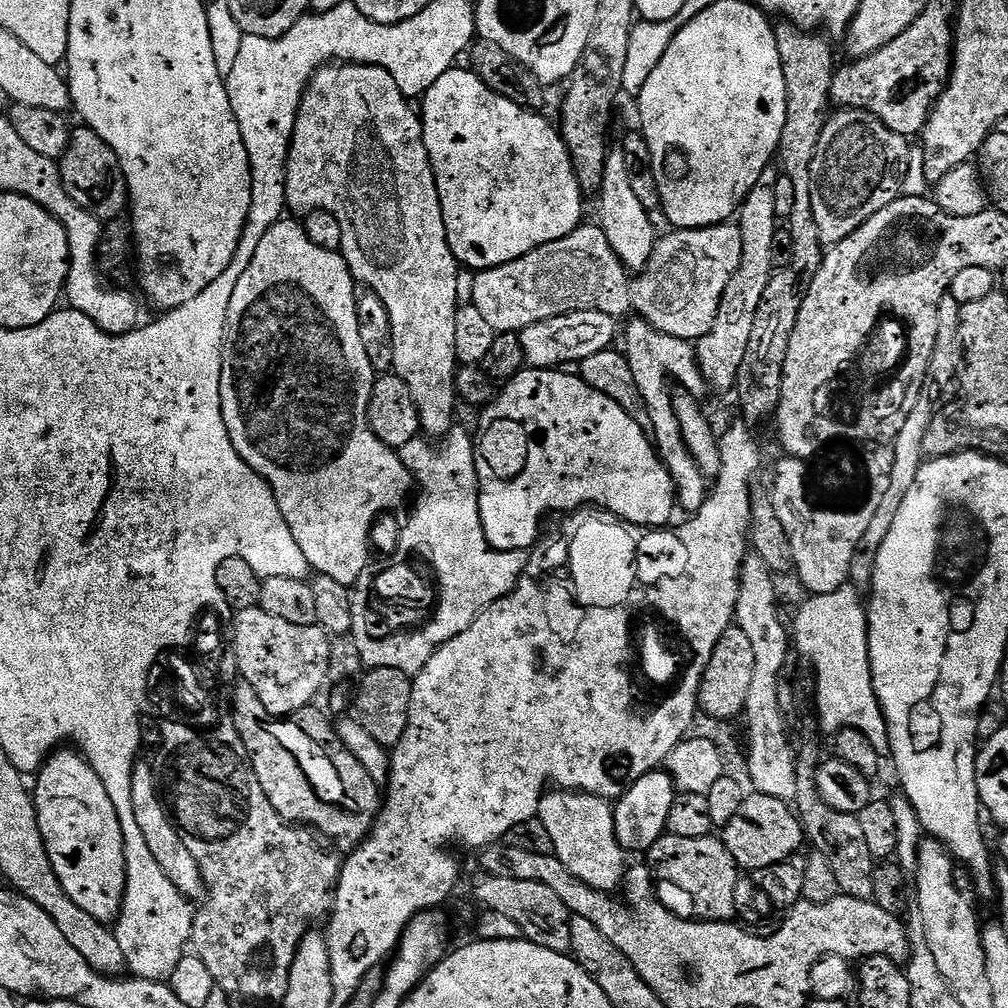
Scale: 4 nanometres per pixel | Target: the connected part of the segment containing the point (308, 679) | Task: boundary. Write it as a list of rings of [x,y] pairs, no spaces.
[[[259,606],[241,608],[235,613],[236,625],[230,628],[230,651],[236,655],[236,670],[243,683],[254,686],[254,694],[266,706],[271,716],[293,716],[298,710],[309,707],[310,702],[320,692],[324,679],[330,675],[332,663],[331,639],[329,633],[316,624],[296,626],[283,618],[266,614]]]

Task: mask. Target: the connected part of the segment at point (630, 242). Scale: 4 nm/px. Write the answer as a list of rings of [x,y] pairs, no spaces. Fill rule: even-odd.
[[[616,146],[609,151],[598,199],[600,199],[598,226],[606,234],[606,242],[610,242],[614,254],[618,254],[625,268],[642,270],[650,262],[658,239],[658,231],[656,232],[655,226],[652,225],[653,213],[648,212],[646,206],[642,206],[642,202],[634,194],[626,170],[623,147]]]

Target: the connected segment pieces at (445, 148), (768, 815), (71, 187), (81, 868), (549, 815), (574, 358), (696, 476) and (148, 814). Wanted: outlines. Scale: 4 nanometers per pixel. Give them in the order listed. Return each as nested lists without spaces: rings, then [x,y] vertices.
[[[451,68],[424,93],[424,145],[442,202],[446,238],[456,263],[465,269],[483,270],[514,262],[550,242],[558,242],[558,238],[566,238],[566,234],[580,227],[585,219],[586,194],[580,189],[557,125],[540,116],[544,114],[539,111],[519,108],[510,98],[502,98],[502,94],[490,90],[476,72],[464,68]]]
[[[757,791],[745,795],[742,810],[738,810],[738,814],[723,825],[722,832],[726,850],[730,850],[737,868],[745,873],[760,874],[776,863],[791,860],[797,855],[795,852],[806,844],[806,833],[793,805],[787,800],[772,798],[770,794]]]
[[[87,126],[73,127],[68,138],[66,154],[58,163],[62,180],[70,198],[101,222],[119,220],[129,211],[128,182],[124,177],[118,154],[98,138],[98,134]]]
[[[56,750],[45,759],[42,767],[39,769],[38,775],[35,777],[36,788],[34,784],[34,799],[36,801],[36,817],[38,818],[38,826],[42,830],[42,838],[44,839],[44,849],[48,852],[50,862],[54,866],[54,874],[58,874],[58,882],[62,882],[62,890],[66,890],[66,894],[78,906],[82,906],[82,910],[86,910],[86,914],[90,914],[90,918],[98,918],[105,922],[112,922],[117,915],[121,915],[124,906],[124,891],[126,890],[126,854],[124,853],[124,835],[122,834],[122,822],[118,818],[118,810],[114,810],[114,802],[110,802],[110,794],[106,790],[106,786],[102,782],[102,778],[98,778],[98,774],[94,774],[94,770],[87,760],[80,755],[79,751],[64,752],[68,750]]]
[[[548,790],[540,800],[540,811],[538,818],[542,826],[550,833],[554,841],[554,855],[560,859],[562,866],[574,874],[582,882],[599,892],[615,893],[623,885],[626,875],[626,853],[624,847],[616,837],[614,826],[614,808],[609,801],[603,800],[601,796],[591,796],[585,792],[574,792],[571,790]]]
[[[594,310],[571,312],[570,314],[562,314],[558,318],[546,318],[542,322],[534,322],[534,326],[530,326],[520,333],[525,361],[533,368],[546,368],[549,370],[560,370],[565,366],[579,365],[581,360],[590,358],[590,354],[598,354],[617,343],[618,328],[616,332],[616,324],[618,324],[617,317],[605,312],[595,312]]]
[[[632,318],[628,322],[628,329],[625,332],[623,329],[622,332],[622,351],[628,357],[630,370],[634,370],[634,382],[638,382],[638,390],[642,390],[644,405],[652,423],[650,430],[654,435],[654,446],[674,482],[679,507],[685,508],[688,514],[695,514],[708,501],[710,480],[690,454],[684,435],[680,432],[676,411],[672,405],[673,393],[668,392],[668,379],[677,380],[684,387],[681,389],[688,394],[705,391],[704,375],[700,372],[700,363],[696,361],[696,349],[687,340],[654,330],[645,320]]]
[[[137,762],[130,782],[130,791],[132,792],[131,799],[134,801],[134,815],[138,821],[138,827],[142,830],[142,835],[146,838],[146,846],[150,846],[150,854],[154,854],[154,858],[158,862],[158,866],[162,866],[166,878],[170,878],[170,882],[174,882],[174,886],[183,896],[187,896],[192,902],[199,901],[205,895],[206,885],[198,862],[194,862],[194,854],[190,854],[190,850],[186,850],[186,842],[182,842],[175,824],[172,823],[169,809],[162,799],[161,789],[158,787],[157,769],[153,765],[151,768],[144,762]]]

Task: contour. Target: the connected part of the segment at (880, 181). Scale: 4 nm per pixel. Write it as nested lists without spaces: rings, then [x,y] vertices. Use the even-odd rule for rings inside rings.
[[[845,108],[829,119],[810,166],[810,206],[814,206],[814,222],[818,222],[824,245],[850,238],[878,210],[900,199],[911,152],[909,141],[894,134],[874,114]]]

